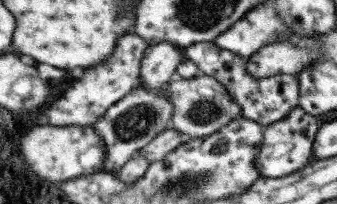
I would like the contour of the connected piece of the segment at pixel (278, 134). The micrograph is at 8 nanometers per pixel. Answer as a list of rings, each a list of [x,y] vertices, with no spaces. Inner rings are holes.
[[[299,107],[292,108],[284,120],[263,128],[262,142],[254,160],[254,169],[260,177],[282,178],[306,164],[314,161],[312,157],[312,142],[318,124],[314,117],[303,112]]]

